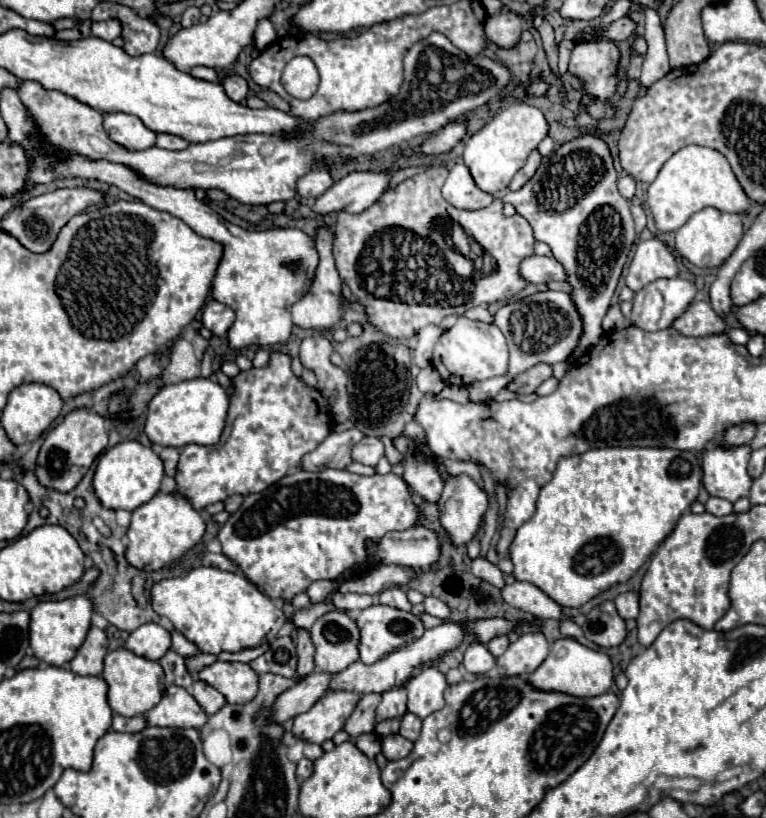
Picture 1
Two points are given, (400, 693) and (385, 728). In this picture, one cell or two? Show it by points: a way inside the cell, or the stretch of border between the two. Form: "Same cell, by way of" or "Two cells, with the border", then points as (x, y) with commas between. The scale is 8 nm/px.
Two cells, with the border (377, 722), (381, 722), (382, 720), (391, 720), (394, 718), (401, 719)

